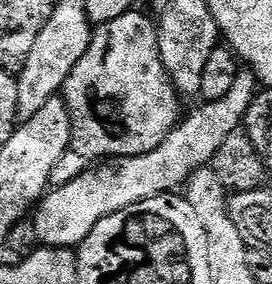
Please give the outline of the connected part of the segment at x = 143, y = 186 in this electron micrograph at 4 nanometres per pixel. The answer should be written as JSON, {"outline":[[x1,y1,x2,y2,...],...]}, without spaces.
{"outline":[[246,68,239,69,228,96,215,102,203,101,202,106,196,107,191,114,189,111,156,148,135,158,121,159,117,163,119,166,102,164,97,169,91,168,71,182,51,189,32,214,34,234,39,238,39,243,42,246,77,248,90,235,92,228,96,228,98,221,112,212,120,212,137,202,185,187,194,170,209,167,216,152,220,152,220,144,224,144,224,140,228,140,228,136,243,125,255,93,256,79,253,73]]}

